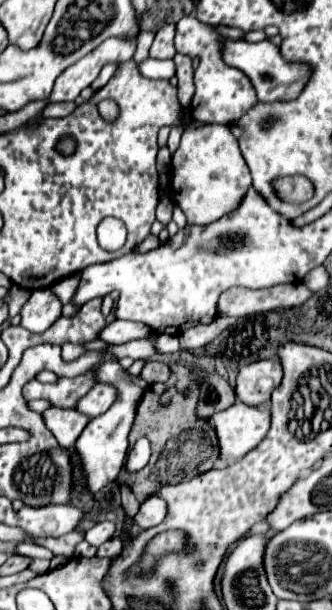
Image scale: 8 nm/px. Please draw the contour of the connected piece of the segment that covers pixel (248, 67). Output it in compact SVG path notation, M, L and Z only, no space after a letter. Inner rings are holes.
M228 40L224 44L224 62L228 66L234 66L242 70L254 88L258 90L258 102L284 102L284 100L296 100L300 92L304 90L304 84L308 84L312 76L312 66L304 62L284 62L280 48L270 42L246 42L246 40Z

